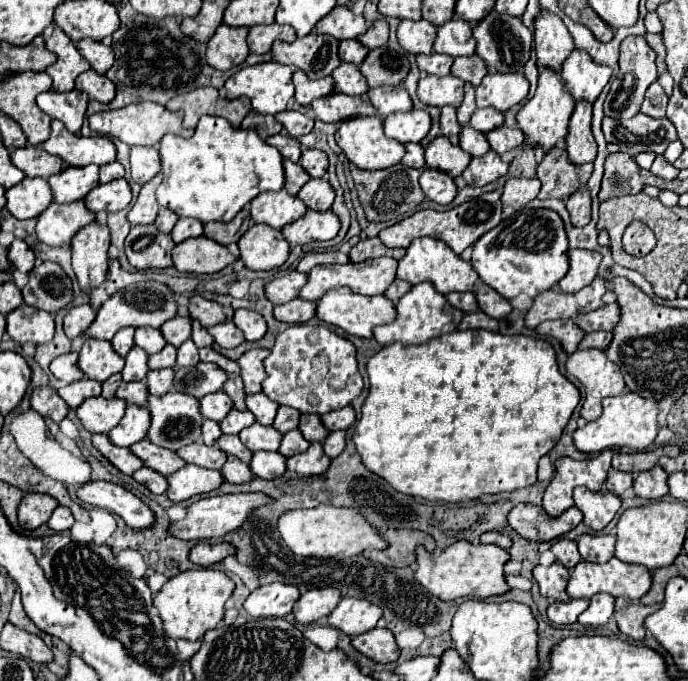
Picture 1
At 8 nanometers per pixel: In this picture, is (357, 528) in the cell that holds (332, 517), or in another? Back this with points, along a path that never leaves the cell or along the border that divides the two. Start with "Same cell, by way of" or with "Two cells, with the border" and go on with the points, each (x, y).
Same cell, by way of (344, 527)

